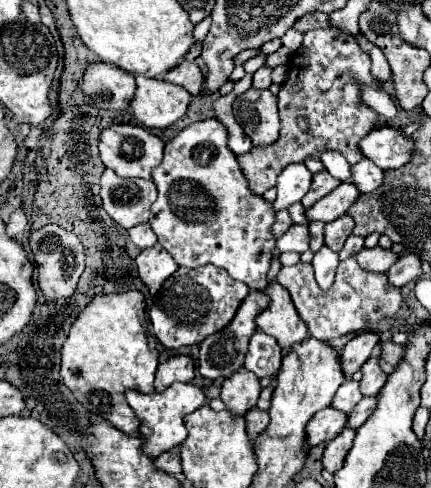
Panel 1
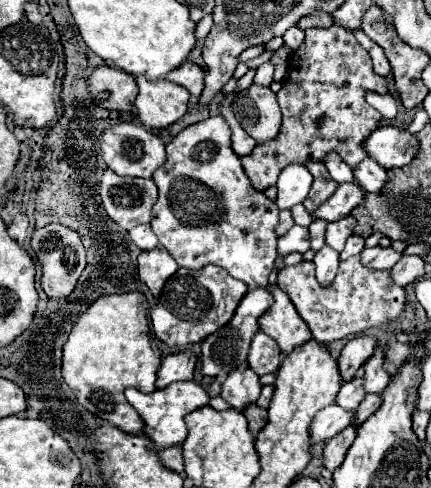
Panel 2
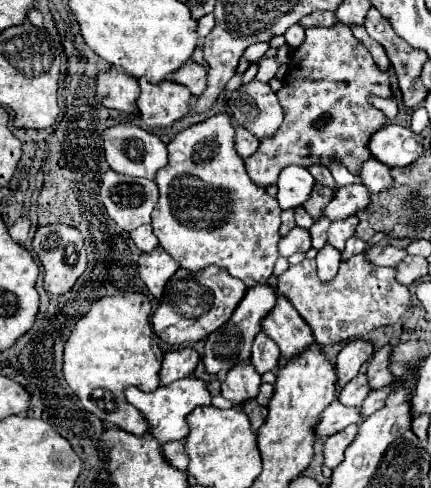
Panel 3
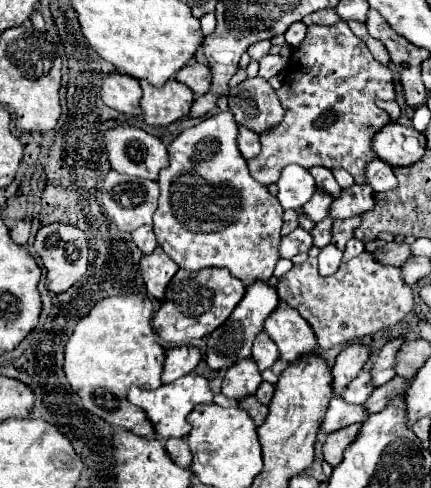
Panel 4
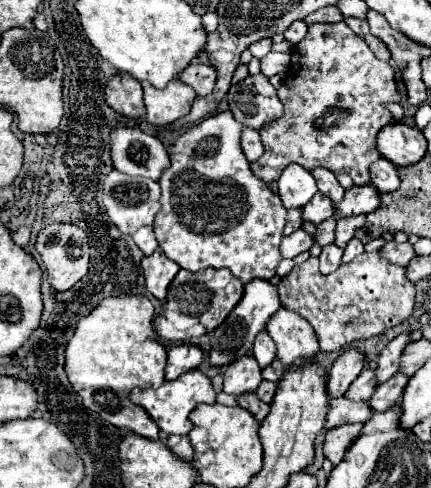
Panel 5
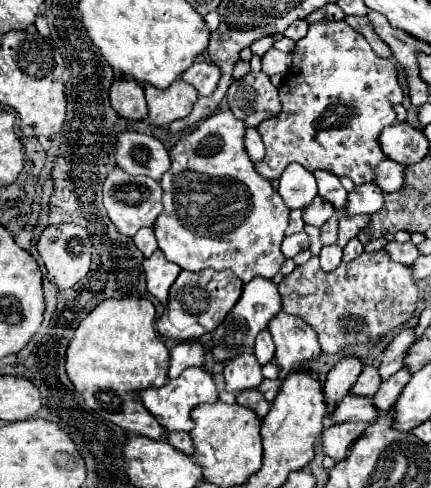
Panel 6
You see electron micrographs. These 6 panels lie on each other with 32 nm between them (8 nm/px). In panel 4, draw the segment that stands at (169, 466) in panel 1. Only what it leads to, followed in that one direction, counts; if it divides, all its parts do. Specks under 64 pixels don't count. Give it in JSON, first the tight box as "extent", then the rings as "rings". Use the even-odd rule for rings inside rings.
{"extent":[164,438,192,466],"rings":[[[170,438],[164,442],[164,448],[170,452],[172,462],[180,464],[180,466],[190,466],[192,462],[192,454],[188,450],[188,442],[186,438]]]}

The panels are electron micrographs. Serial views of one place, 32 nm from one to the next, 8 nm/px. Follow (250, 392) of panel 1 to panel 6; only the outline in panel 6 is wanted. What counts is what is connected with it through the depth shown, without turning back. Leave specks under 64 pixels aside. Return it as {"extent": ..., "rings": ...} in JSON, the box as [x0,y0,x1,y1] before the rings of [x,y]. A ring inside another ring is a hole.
{"extent":[224,354,264,392],"rings":[[[242,354],[236,360],[230,360],[224,368],[224,378],[226,392],[242,392],[248,388],[256,388],[264,380],[254,354]]]}

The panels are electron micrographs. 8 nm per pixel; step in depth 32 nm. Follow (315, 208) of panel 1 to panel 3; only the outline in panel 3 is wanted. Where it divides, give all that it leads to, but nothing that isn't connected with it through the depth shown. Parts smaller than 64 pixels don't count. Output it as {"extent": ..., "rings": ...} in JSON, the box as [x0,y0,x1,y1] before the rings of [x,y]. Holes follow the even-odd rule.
{"extent":[322,184,368,220],"rings":[[[350,184],[350,186],[340,186],[336,190],[336,194],[332,196],[332,200],[326,204],[322,216],[328,220],[344,220],[352,214],[356,214],[358,210],[364,210],[368,206],[368,188],[364,188],[362,184]]]}

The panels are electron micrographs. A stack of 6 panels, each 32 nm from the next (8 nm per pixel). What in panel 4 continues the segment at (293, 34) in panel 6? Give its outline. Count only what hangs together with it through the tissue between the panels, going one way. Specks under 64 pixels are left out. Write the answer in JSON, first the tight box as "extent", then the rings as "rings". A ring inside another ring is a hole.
{"extent":[284,22,306,48],"rings":[[[302,22],[292,24],[292,28],[288,28],[288,30],[284,32],[286,42],[288,42],[290,46],[294,46],[294,48],[296,48],[296,44],[300,44],[300,42],[304,40],[304,36],[306,36],[306,26],[304,26]]]}

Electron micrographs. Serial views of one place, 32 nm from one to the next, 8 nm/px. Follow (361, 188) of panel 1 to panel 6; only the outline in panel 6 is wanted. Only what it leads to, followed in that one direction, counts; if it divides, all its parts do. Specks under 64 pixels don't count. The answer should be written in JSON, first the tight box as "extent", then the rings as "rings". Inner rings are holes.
{"extent":[374,160,404,192],"rings":[[[382,160],[378,166],[376,166],[376,180],[374,184],[380,186],[380,190],[384,192],[396,192],[402,188],[402,182],[404,182],[404,166],[398,164],[398,162],[392,162],[392,160]]]}

